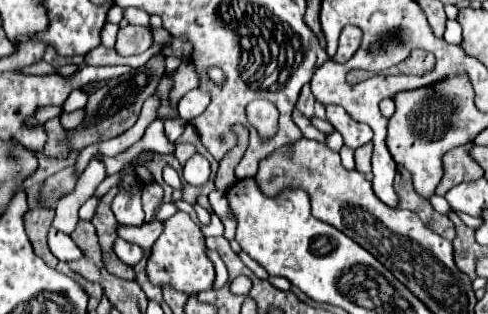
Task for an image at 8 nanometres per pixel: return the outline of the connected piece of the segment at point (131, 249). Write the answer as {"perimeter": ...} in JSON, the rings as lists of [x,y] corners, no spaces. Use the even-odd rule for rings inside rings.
{"perimeter":[[[121,238],[115,240],[113,252],[115,252],[125,264],[129,264],[129,266],[135,266],[135,264],[143,258],[143,250],[141,250],[137,244],[131,244],[131,242],[121,240]]]}

